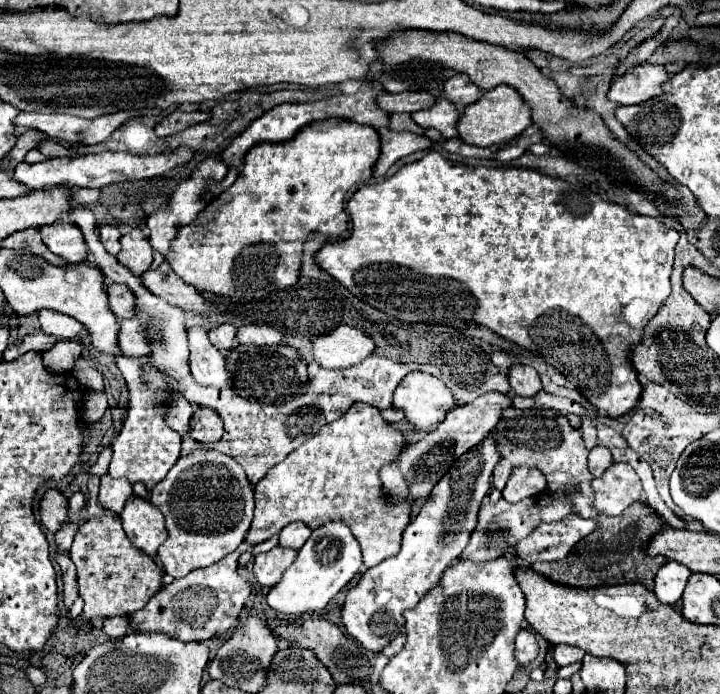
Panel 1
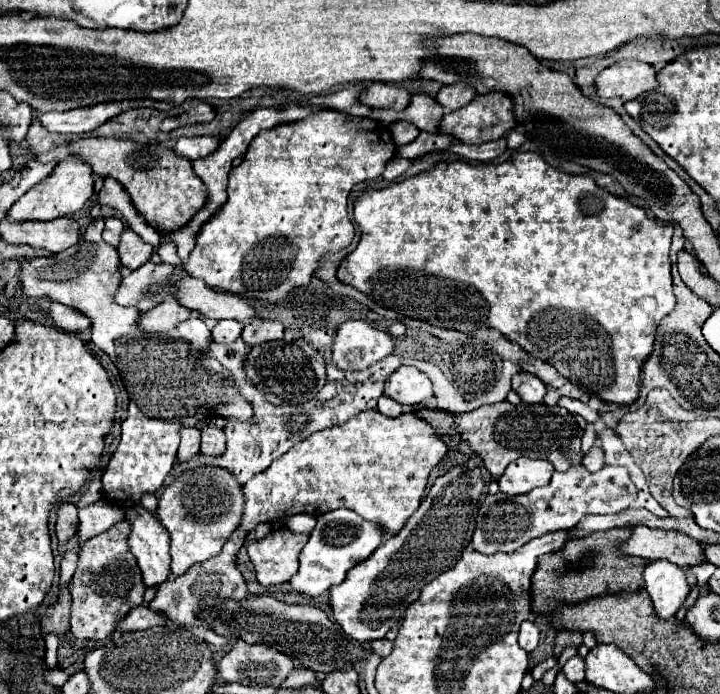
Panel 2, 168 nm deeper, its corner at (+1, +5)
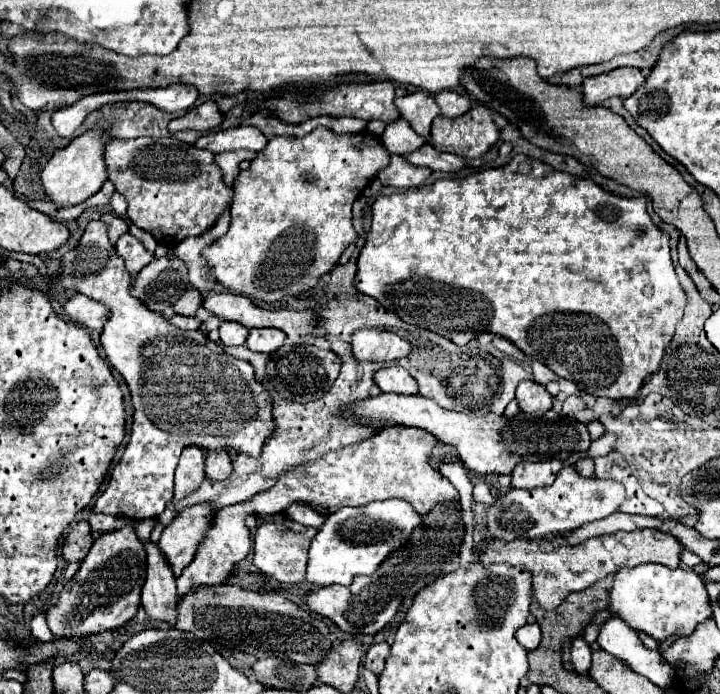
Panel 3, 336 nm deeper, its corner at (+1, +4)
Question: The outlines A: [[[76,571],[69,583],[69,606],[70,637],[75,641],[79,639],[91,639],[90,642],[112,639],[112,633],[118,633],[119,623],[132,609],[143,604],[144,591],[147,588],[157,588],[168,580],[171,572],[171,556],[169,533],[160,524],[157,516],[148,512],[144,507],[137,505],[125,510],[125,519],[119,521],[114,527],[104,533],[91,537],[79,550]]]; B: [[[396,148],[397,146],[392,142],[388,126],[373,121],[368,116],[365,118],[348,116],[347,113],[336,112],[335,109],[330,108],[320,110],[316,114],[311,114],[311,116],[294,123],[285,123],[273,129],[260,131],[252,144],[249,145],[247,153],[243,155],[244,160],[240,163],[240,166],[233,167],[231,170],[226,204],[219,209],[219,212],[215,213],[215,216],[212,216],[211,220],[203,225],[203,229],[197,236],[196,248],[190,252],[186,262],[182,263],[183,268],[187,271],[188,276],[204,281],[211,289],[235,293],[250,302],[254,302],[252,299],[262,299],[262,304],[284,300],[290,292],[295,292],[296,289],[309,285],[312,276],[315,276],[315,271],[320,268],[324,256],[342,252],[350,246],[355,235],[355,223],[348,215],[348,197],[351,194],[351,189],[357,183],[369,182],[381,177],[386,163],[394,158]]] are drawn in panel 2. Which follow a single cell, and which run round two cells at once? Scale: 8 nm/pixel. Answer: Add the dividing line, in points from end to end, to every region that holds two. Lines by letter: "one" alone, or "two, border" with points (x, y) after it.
A: two, border (125, 518), (131, 527), (127, 544), (137, 561), (143, 584), (146, 588)
B: one

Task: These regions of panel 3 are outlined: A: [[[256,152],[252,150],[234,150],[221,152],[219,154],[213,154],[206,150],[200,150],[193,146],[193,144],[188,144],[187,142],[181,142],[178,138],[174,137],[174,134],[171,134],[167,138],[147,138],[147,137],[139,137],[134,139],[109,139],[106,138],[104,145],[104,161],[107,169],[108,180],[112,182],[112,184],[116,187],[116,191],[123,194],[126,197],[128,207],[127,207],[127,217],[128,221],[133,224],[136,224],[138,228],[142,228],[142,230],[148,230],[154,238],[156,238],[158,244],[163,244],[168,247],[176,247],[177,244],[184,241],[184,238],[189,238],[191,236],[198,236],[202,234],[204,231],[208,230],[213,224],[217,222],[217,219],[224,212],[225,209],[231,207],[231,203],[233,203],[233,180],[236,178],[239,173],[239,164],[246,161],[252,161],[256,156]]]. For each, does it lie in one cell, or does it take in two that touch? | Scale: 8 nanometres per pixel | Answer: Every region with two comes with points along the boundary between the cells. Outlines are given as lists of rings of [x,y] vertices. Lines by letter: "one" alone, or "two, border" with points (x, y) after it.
A: two, border (215, 154), (213, 156), (214, 162), (221, 171), (222, 180), (231, 187)

